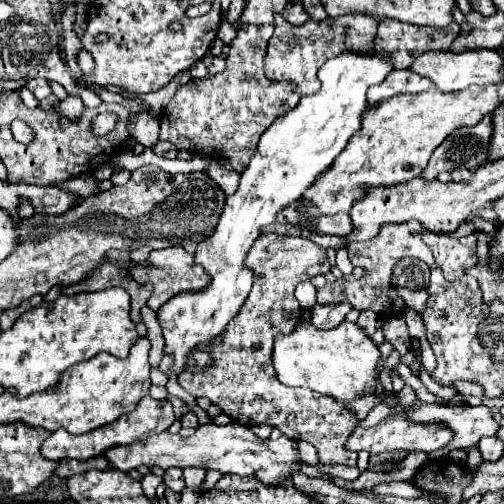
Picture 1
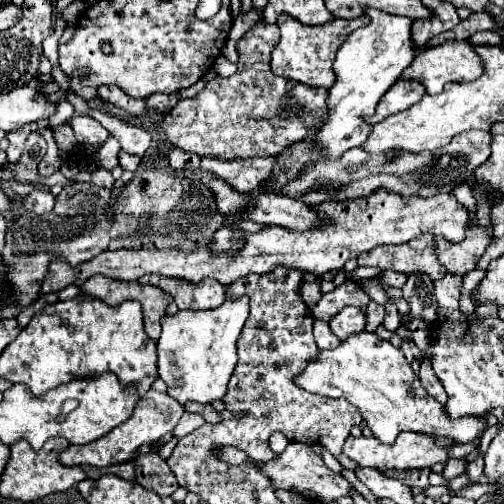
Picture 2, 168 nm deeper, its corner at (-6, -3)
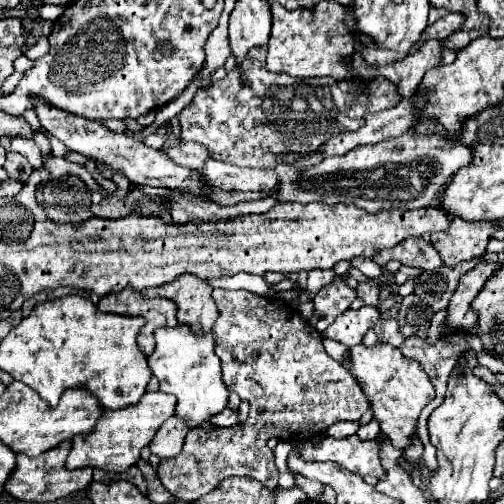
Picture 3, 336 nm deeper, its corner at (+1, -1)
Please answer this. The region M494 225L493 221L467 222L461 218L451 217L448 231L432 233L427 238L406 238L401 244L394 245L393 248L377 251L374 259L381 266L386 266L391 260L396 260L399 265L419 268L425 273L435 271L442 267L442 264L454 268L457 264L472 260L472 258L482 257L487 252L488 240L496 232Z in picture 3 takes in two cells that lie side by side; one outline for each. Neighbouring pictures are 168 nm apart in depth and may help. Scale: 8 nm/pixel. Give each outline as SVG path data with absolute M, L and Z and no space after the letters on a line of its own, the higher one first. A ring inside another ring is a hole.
M451 217L448 231L432 233L427 238L438 251L442 263L454 268L487 252L488 240L496 232L494 225L493 221L467 222Z
M423 237L406 238L401 244L394 245L393 248L384 248L383 251L377 251L374 259L381 266L386 266L391 260L396 260L399 265L419 268L425 273L435 271L435 269L442 267L443 264L438 251L433 247L431 241Z

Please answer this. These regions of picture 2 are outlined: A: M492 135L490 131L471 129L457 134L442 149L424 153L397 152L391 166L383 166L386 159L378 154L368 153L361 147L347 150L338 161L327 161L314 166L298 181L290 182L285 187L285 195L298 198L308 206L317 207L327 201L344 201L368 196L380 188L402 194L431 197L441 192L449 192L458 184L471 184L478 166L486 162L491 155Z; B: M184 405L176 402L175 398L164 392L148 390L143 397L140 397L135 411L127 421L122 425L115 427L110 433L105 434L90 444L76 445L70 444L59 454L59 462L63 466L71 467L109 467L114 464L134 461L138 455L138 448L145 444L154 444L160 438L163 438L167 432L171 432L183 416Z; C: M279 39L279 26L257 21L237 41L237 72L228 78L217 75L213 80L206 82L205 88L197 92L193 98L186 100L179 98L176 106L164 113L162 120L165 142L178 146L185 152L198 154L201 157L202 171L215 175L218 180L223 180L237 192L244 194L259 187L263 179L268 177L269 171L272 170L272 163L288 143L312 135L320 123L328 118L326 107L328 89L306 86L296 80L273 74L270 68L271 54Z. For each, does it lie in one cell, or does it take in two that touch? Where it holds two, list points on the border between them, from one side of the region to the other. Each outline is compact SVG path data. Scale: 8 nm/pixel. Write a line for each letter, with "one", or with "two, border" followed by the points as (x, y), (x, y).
A: one
B: one
C: two, border (276, 156), (222, 158), (210, 154), (201, 157)

